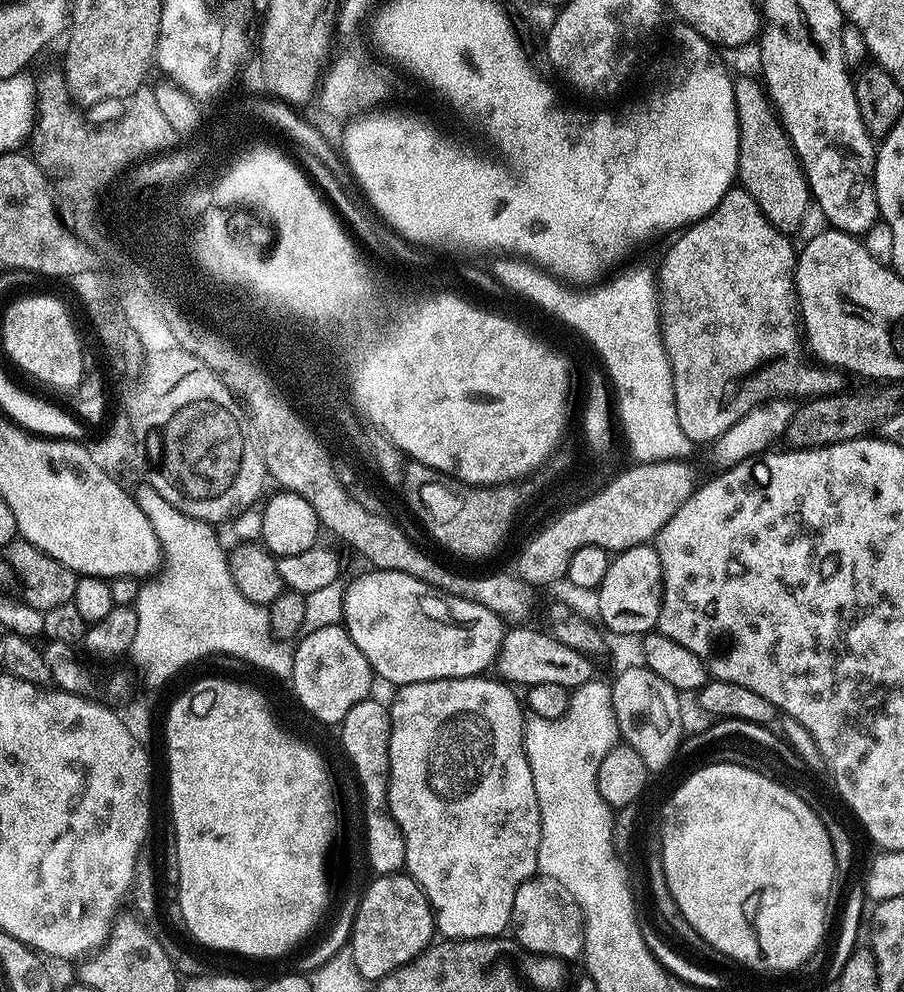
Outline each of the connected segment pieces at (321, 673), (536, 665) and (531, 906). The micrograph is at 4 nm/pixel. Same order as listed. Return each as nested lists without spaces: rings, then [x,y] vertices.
[[[331,624],[313,632],[305,631],[296,646],[292,652],[290,683],[296,691],[297,702],[314,719],[332,726],[339,725],[350,706],[369,699],[374,673],[366,654],[354,646],[347,628]]]
[[[512,626],[505,631],[504,645],[500,648],[500,659],[498,661],[499,675],[509,685],[545,684],[554,682],[558,686],[575,690],[581,688],[588,680],[593,679],[592,664],[593,657],[586,656],[579,650],[572,650],[558,642],[547,631],[539,632],[536,628],[520,628],[524,626]]]
[[[533,878],[518,886],[510,932],[520,947],[535,956],[553,956],[560,962],[567,962],[576,955],[577,959],[584,950],[584,917],[580,907],[555,883],[544,878]]]

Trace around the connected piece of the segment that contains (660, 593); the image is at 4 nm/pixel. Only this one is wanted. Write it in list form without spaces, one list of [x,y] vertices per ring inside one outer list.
[[[651,543],[639,544],[615,553],[596,592],[601,610],[598,620],[607,631],[634,635],[653,631],[664,601],[664,570],[655,547]]]

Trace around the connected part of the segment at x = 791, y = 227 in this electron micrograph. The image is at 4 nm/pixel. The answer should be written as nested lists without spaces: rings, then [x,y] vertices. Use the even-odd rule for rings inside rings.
[[[755,77],[735,81],[735,109],[738,110],[739,128],[737,179],[770,224],[784,235],[792,236],[801,228],[812,206],[808,180],[800,160],[761,81]]]

